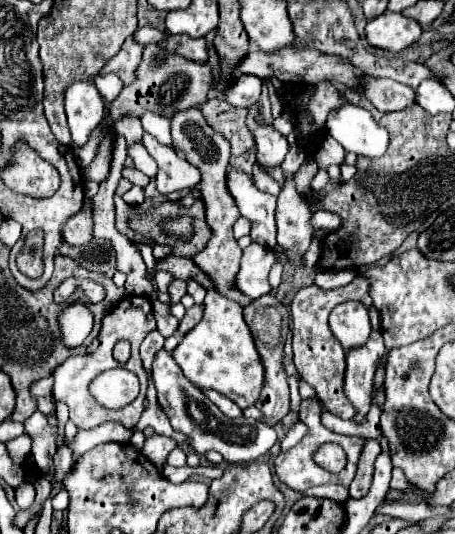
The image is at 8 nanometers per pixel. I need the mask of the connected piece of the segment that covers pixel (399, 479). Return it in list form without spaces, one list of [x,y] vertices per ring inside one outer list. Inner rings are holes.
[[[394,467],[392,470],[392,479],[390,481],[390,487],[398,490],[404,490],[413,485],[407,482],[406,477],[402,469]]]

